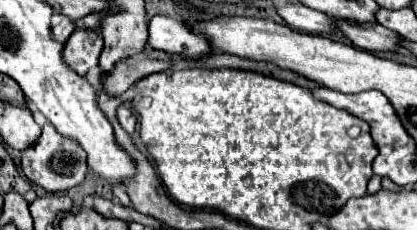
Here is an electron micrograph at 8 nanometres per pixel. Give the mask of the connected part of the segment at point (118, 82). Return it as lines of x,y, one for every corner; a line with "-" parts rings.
134,55
134,57
118,61
112,71
104,73
100,77
100,85
106,95
118,97
126,89
130,89
138,79
142,79
150,73
156,73
156,71
166,71
166,69
168,69
166,61
146,61
146,59
140,59
138,55

